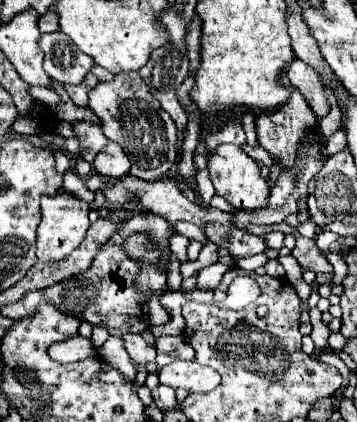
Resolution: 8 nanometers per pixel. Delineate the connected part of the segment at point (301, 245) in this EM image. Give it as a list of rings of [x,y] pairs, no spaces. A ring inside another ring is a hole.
[[[295,235],[297,237],[297,245],[293,249],[293,257],[299,261],[301,267],[311,269],[315,273],[329,273],[333,271],[333,265],[327,261],[325,253],[317,247],[315,239],[307,239],[303,235]]]

